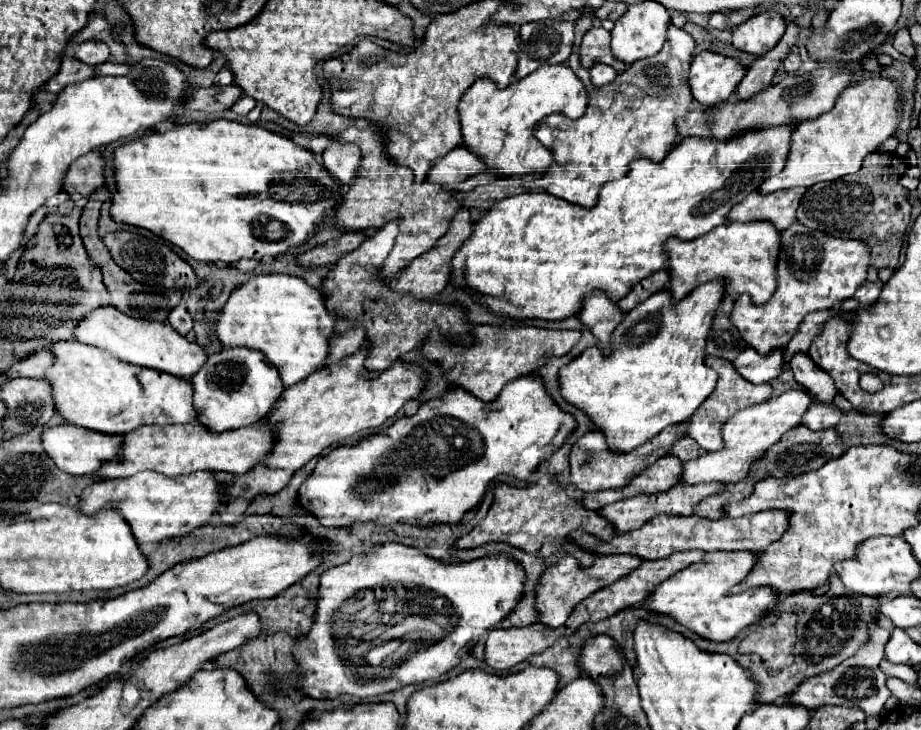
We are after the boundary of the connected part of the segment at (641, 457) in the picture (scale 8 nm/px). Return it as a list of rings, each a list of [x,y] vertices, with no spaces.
[[[676,424],[672,428],[666,428],[664,432],[660,432],[660,436],[654,436],[648,444],[642,444],[640,448],[636,448],[632,452],[614,454],[606,448],[606,438],[602,432],[598,432],[598,430],[588,432],[578,442],[572,444],[572,450],[570,450],[570,482],[582,492],[624,488],[624,484],[628,484],[646,466],[656,462],[660,456],[668,454],[670,446],[682,436],[686,436],[686,424]]]

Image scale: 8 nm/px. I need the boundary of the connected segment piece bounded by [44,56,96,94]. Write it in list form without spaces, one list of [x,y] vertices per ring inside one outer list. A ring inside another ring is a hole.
[[[64,56],[64,58],[62,58],[60,72],[58,72],[54,78],[50,78],[44,88],[58,94],[58,92],[62,92],[68,84],[82,82],[82,80],[88,80],[88,78],[92,78],[92,76],[96,76],[96,66],[88,66],[88,64],[82,64],[82,62],[74,60],[74,58],[70,58],[70,56]]]

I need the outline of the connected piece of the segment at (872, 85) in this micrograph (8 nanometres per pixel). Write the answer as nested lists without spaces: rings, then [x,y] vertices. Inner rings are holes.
[[[866,78],[854,86],[848,86],[846,92],[836,98],[836,104],[830,112],[802,122],[792,132],[790,154],[784,170],[764,180],[758,192],[772,194],[776,190],[786,190],[794,186],[808,188],[818,182],[838,180],[846,174],[858,172],[864,156],[874,152],[878,144],[882,144],[888,136],[896,132],[896,126],[900,122],[896,106],[896,86],[898,84],[888,78]]]

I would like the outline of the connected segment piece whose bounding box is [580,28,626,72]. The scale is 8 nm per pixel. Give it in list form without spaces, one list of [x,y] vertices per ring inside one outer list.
[[[590,28],[580,44],[580,64],[590,70],[594,64],[608,64],[616,72],[624,72],[624,64],[620,64],[610,52],[610,32],[604,28]]]

